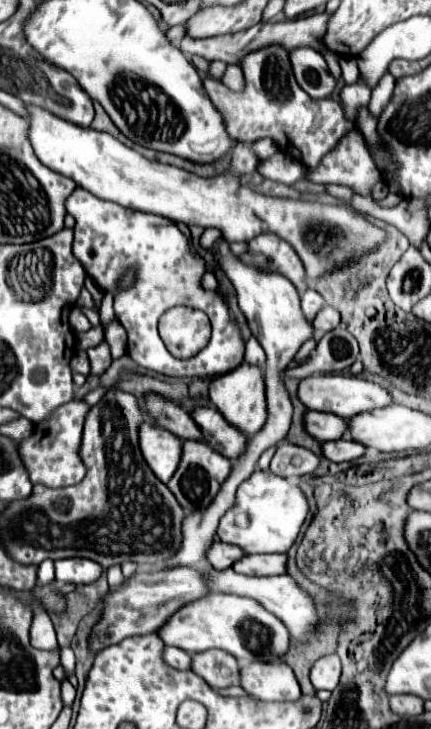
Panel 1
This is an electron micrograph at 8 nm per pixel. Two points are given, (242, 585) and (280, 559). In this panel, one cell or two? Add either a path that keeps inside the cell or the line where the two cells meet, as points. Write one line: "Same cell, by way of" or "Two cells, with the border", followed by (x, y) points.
Two cells, with the border (232, 567), (234, 569), (234, 572), (245, 574), (248, 576), (264, 577), (286, 574)

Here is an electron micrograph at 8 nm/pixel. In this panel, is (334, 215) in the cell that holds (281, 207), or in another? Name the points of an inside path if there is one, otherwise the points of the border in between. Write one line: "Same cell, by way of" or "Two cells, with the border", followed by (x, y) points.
Same cell, by way of (307, 210)

